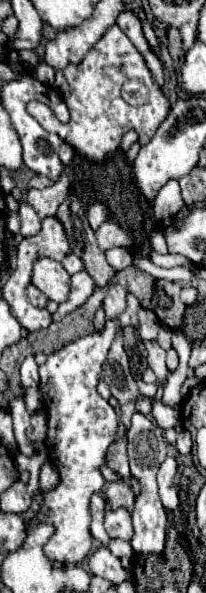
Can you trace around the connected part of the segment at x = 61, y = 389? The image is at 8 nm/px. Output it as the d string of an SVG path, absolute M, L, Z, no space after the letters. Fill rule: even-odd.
M116 318L106 320L102 334L82 336L58 352L52 352L44 366L40 366L40 392L48 410L48 446L52 450L52 462L60 472L60 484L46 492L44 502L48 506L48 522L56 526L54 536L44 546L50 558L64 564L78 564L92 550L90 534L90 510L88 502L94 492L100 492L104 478L98 466L104 464L104 454L114 442L118 432L118 416L114 408L96 392L96 384L102 372L102 364L110 350L110 344L120 330Z

